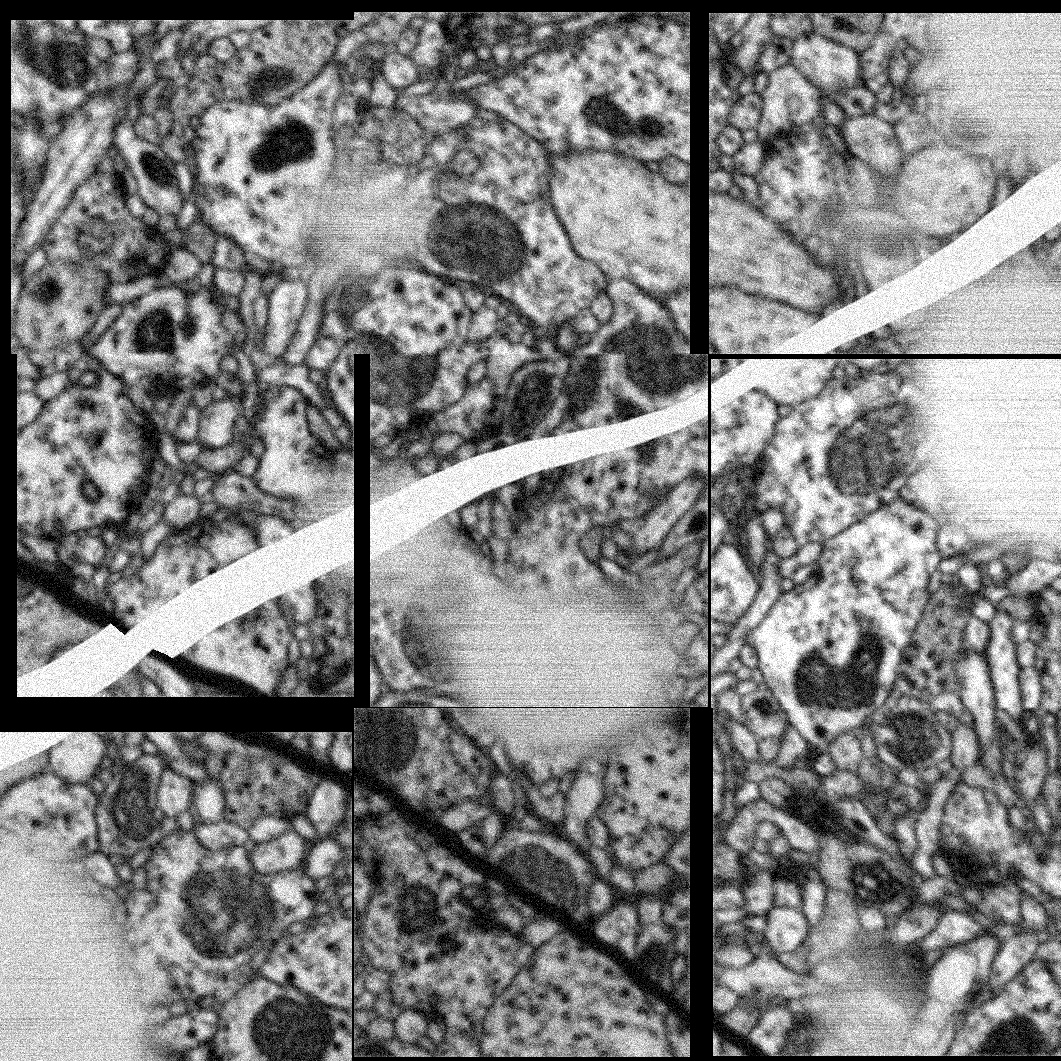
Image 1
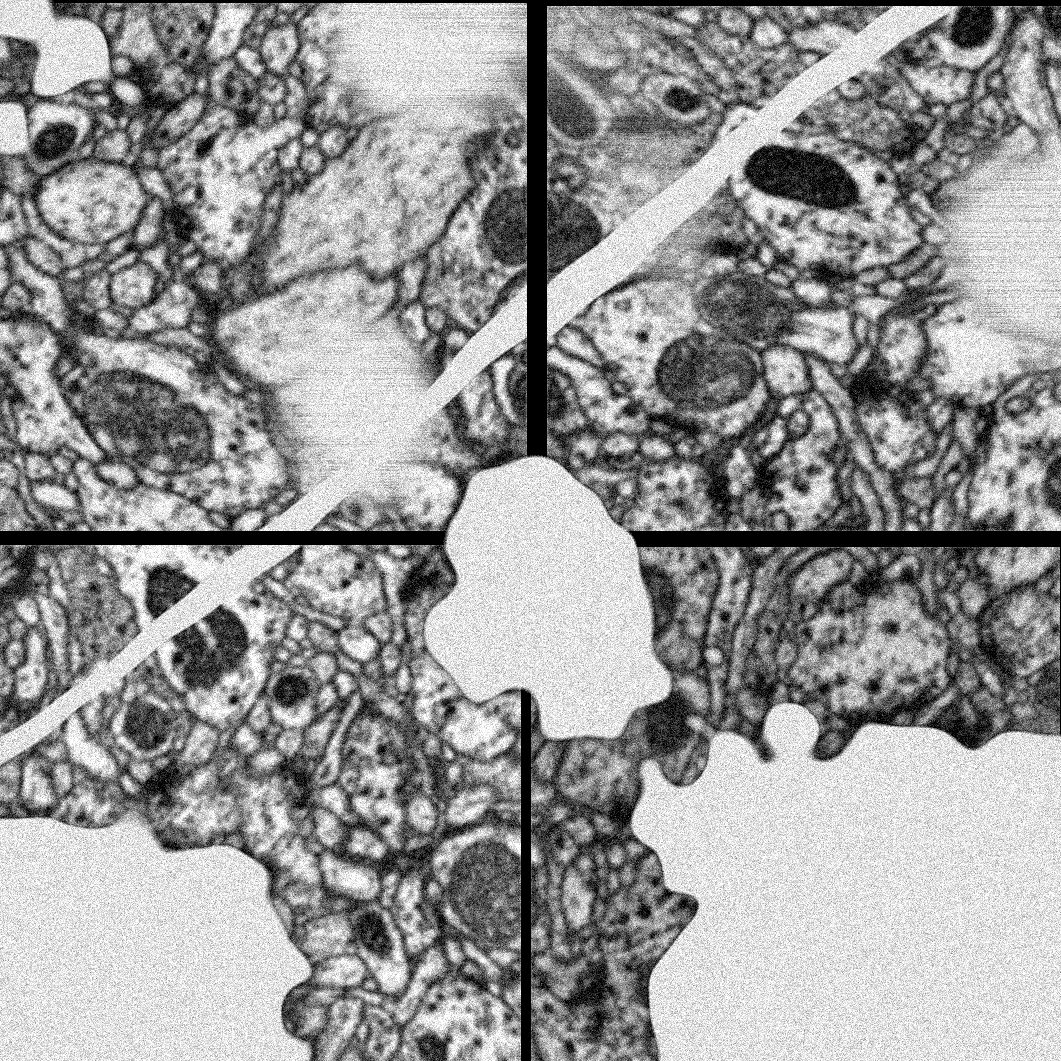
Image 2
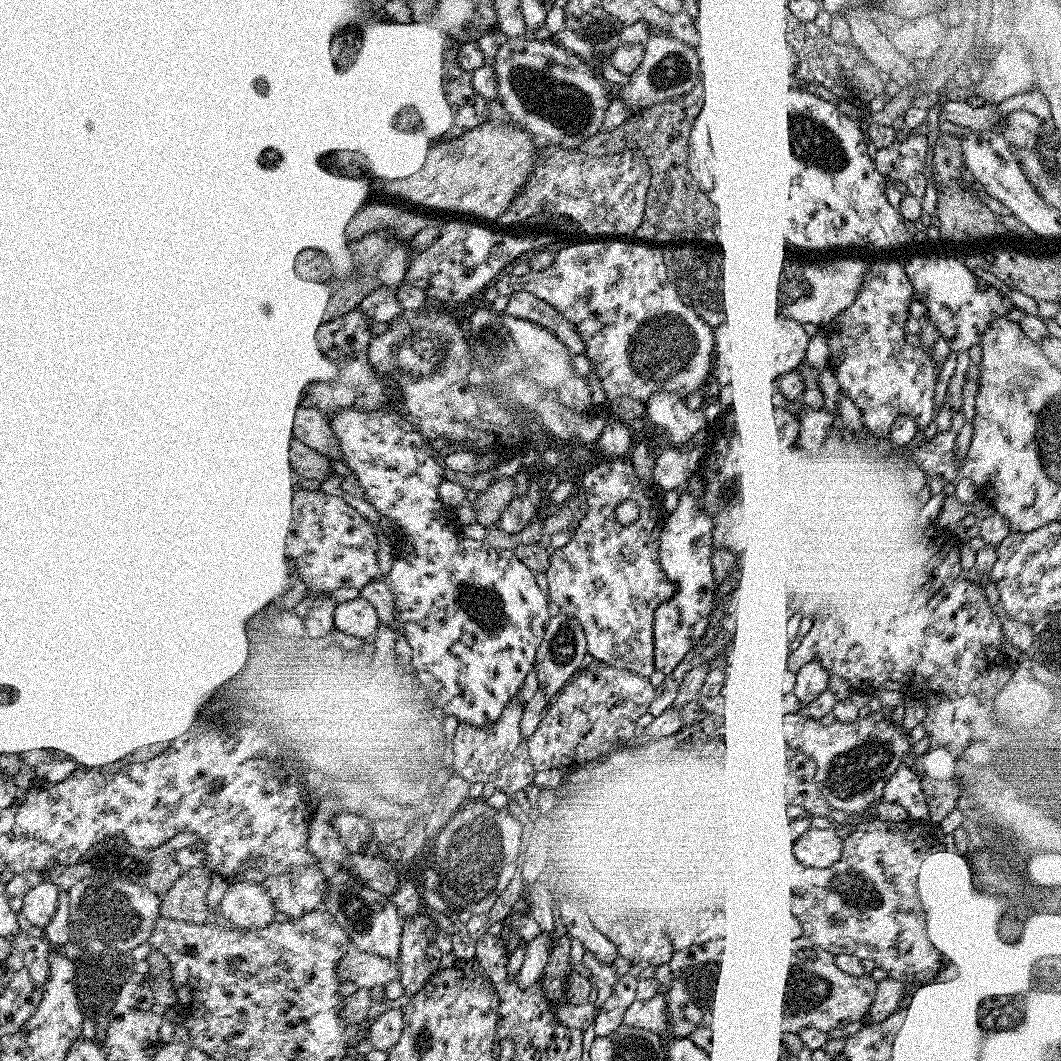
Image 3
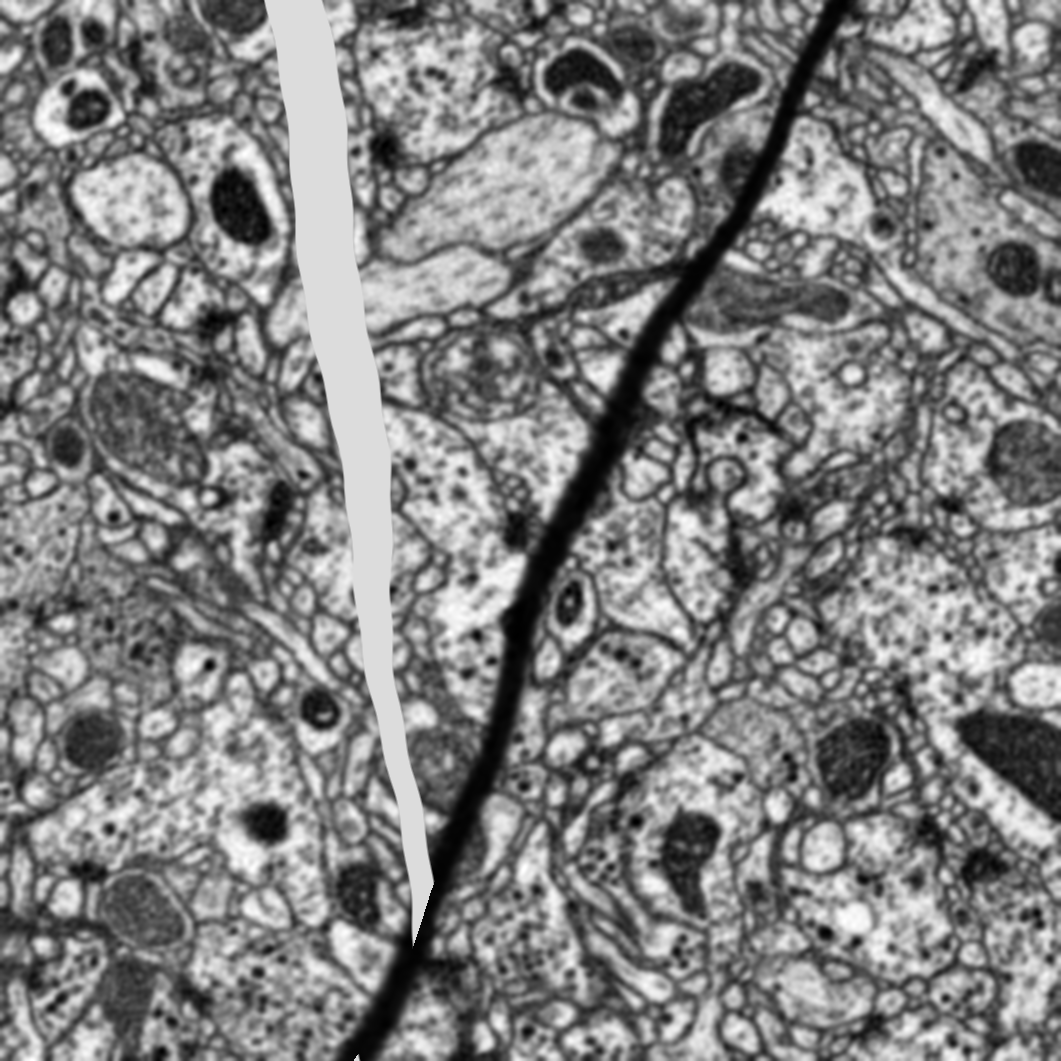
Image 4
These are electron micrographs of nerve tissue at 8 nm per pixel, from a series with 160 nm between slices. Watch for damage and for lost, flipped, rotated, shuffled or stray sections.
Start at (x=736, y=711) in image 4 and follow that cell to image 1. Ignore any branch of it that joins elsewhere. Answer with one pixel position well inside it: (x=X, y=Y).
(x=272, y=785)

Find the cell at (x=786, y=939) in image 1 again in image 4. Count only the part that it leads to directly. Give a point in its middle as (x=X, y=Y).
(x=267, y=907)

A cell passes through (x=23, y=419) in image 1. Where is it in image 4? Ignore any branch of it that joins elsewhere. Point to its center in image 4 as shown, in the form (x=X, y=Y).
(x=1010, y=377)

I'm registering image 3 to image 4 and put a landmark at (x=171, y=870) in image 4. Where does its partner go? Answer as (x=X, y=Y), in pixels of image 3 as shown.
(x=134, y=869)

